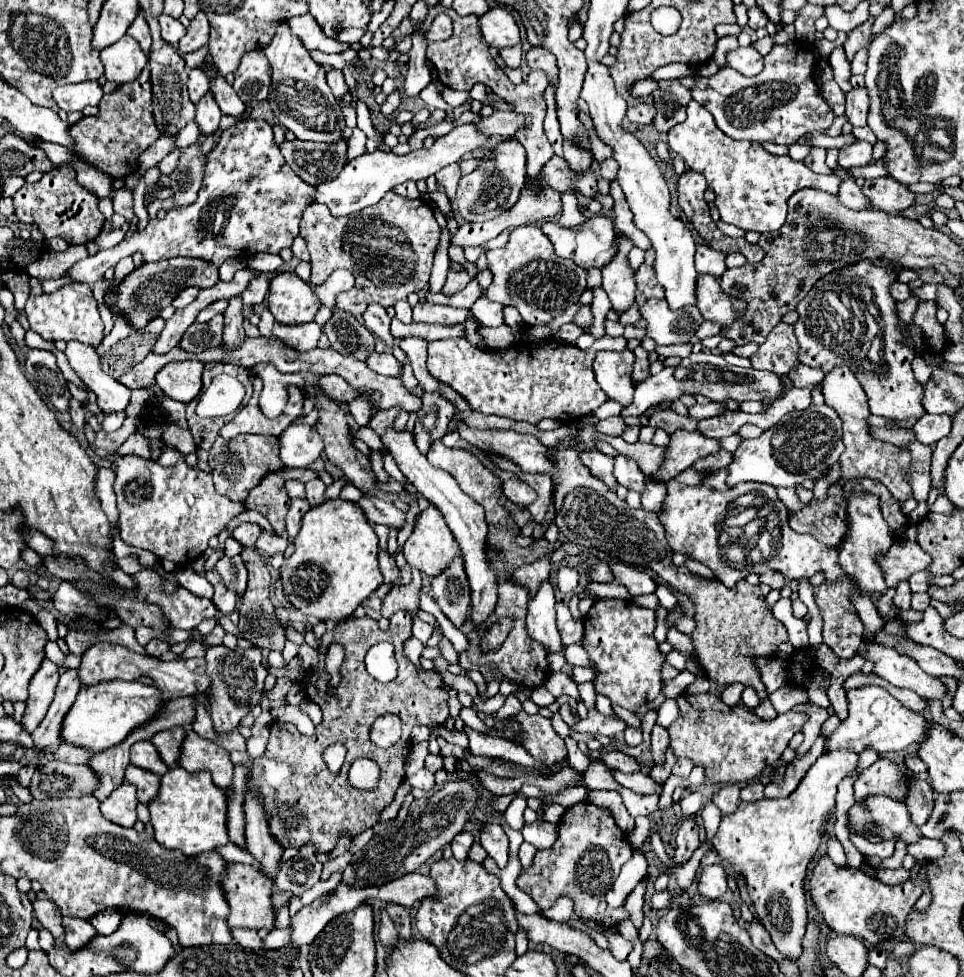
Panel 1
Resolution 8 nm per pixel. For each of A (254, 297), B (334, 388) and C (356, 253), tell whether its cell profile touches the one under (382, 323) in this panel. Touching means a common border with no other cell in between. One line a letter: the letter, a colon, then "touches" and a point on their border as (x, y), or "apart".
A: apart
B: apart
C: touches (369, 305)

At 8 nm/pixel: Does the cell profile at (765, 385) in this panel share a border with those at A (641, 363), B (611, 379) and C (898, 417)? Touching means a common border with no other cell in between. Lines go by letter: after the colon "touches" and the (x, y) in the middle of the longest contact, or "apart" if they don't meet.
A: touches (642, 380)
B: touches (632, 396)
C: apart

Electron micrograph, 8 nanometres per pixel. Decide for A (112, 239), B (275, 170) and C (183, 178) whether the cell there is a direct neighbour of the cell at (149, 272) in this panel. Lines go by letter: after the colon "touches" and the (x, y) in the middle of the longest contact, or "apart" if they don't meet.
A: apart
B: touches (184, 257)
C: apart

